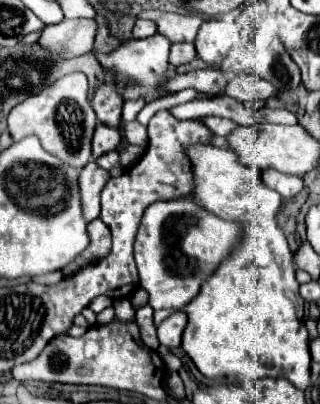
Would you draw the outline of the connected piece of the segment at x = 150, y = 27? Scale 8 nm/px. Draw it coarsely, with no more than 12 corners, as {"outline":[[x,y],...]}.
{"outline":[[136,20],[132,38],[150,38],[156,34],[156,24]]}

